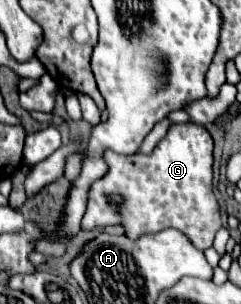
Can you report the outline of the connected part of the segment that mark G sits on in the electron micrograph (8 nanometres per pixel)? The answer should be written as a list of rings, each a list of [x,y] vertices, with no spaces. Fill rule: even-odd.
[[[194,123],[172,125],[158,147],[148,155],[116,155],[106,153],[110,171],[98,179],[88,195],[88,209],[82,229],[104,225],[122,225],[128,239],[146,233],[158,233],[174,227],[182,231],[196,249],[212,247],[216,231],[222,227],[220,205],[212,185],[212,137],[204,127]]]

